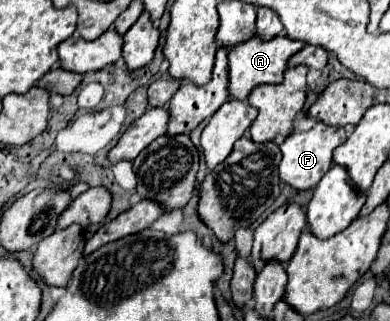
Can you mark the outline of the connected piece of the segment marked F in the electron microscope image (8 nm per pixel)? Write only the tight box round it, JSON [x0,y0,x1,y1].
[280,123,348,189]

